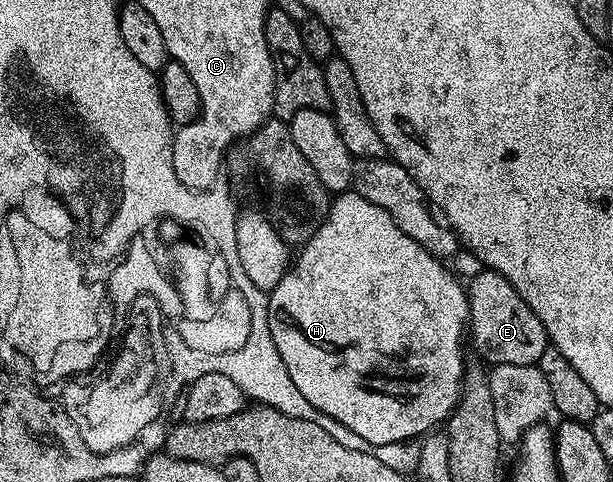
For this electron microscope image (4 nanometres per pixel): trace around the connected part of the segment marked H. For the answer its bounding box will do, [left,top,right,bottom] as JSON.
[268,189,470,448]

